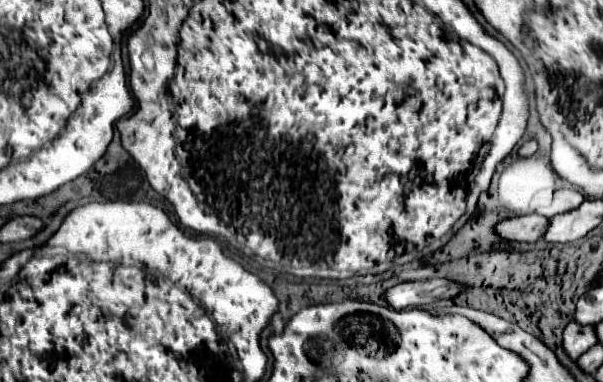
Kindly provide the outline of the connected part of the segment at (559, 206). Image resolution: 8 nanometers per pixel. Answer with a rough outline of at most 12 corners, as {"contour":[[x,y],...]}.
{"contour":[[558,189],[552,203],[538,213],[550,219],[576,209],[584,195],[576,189]]}

